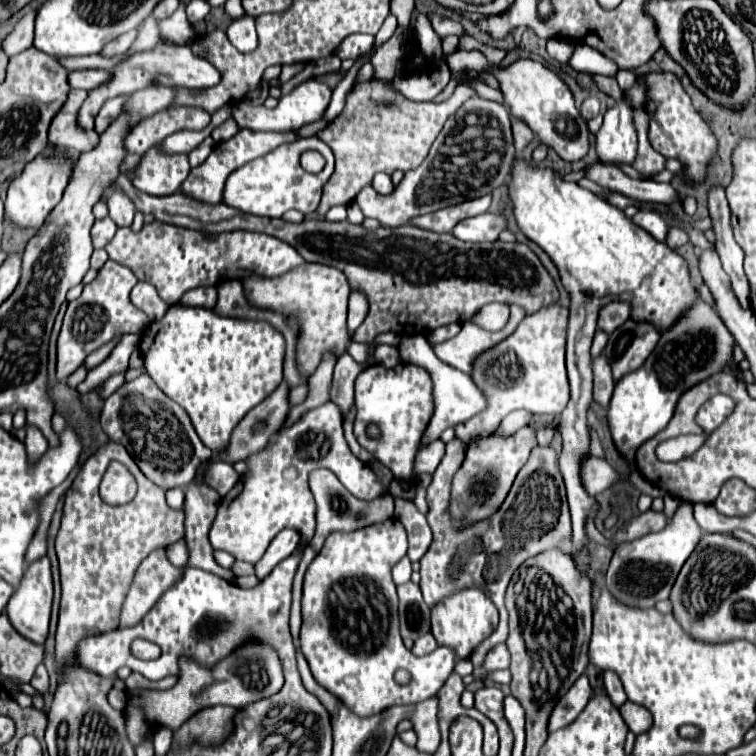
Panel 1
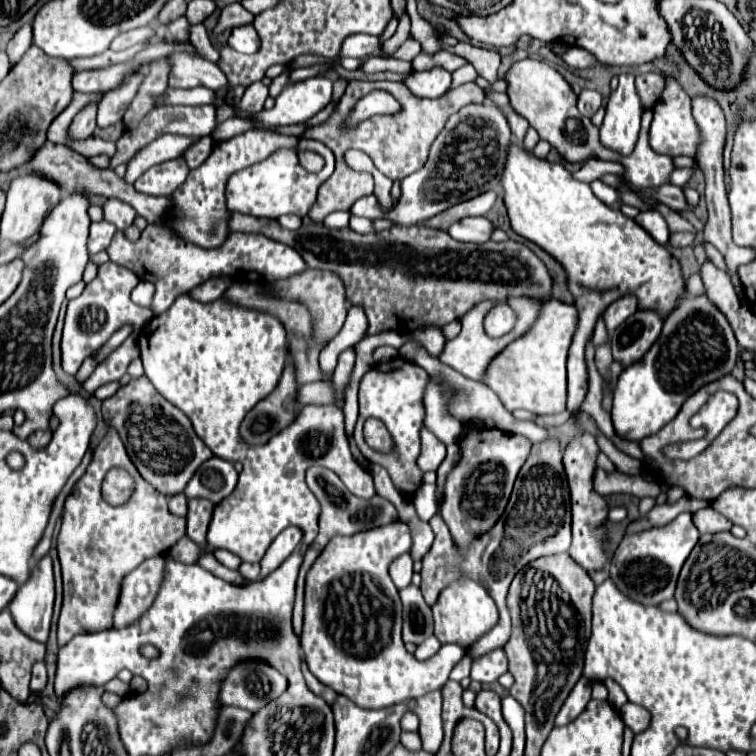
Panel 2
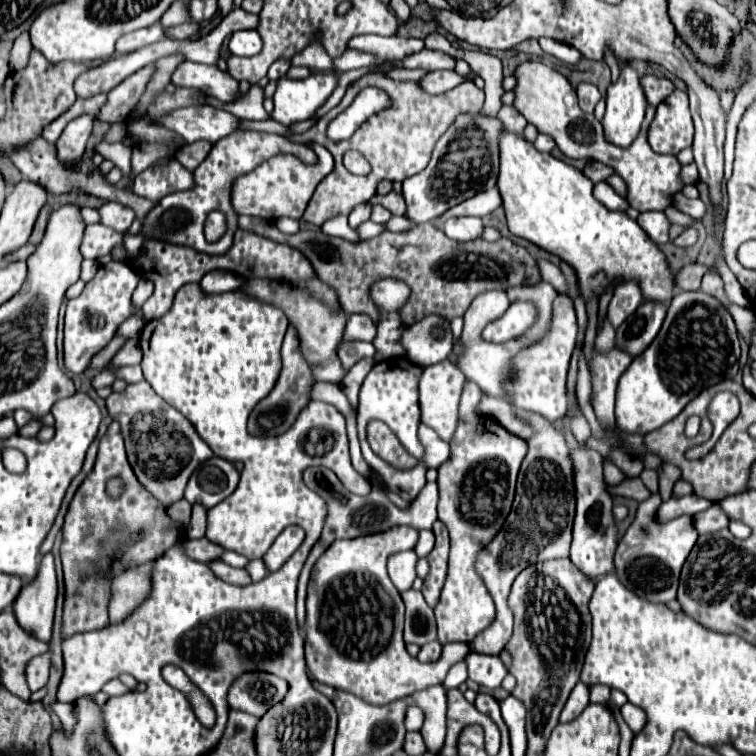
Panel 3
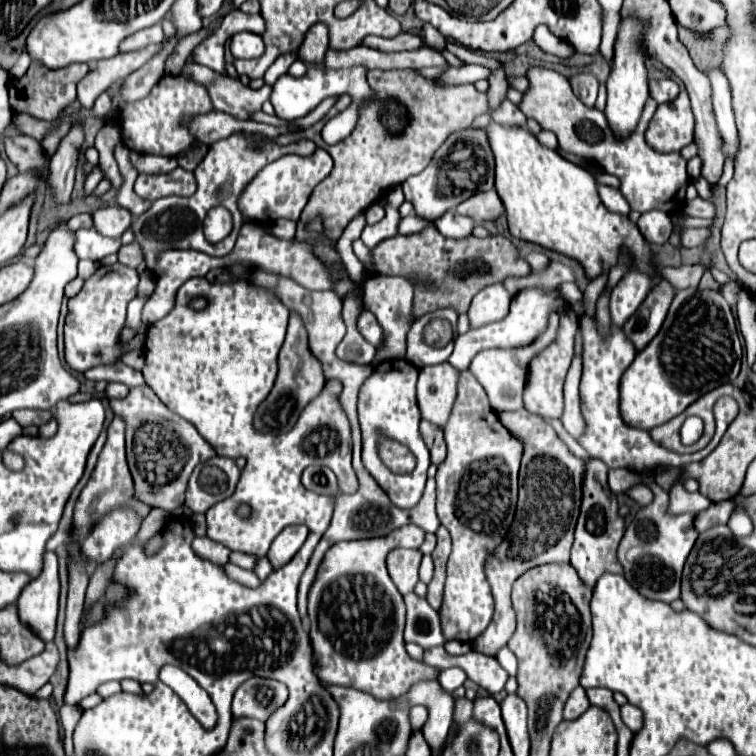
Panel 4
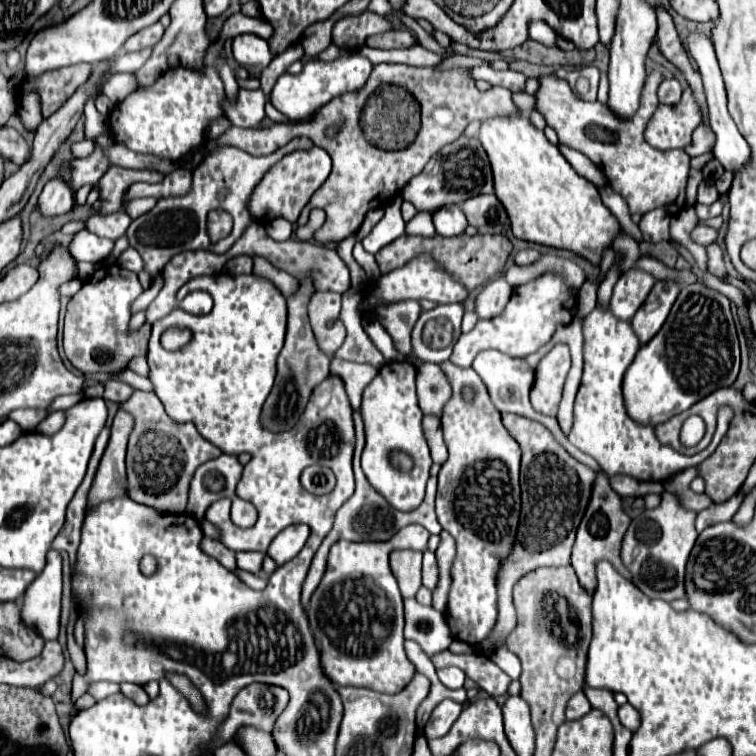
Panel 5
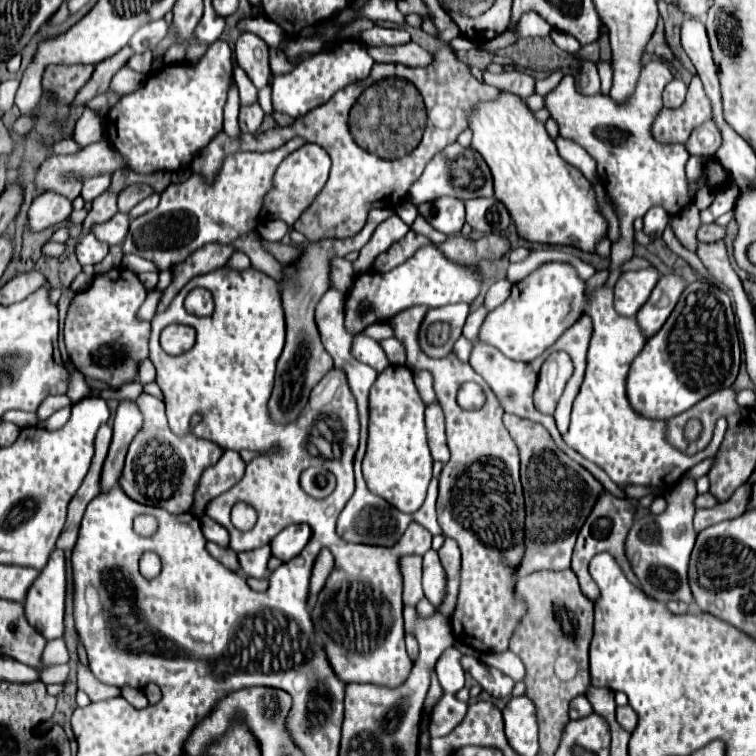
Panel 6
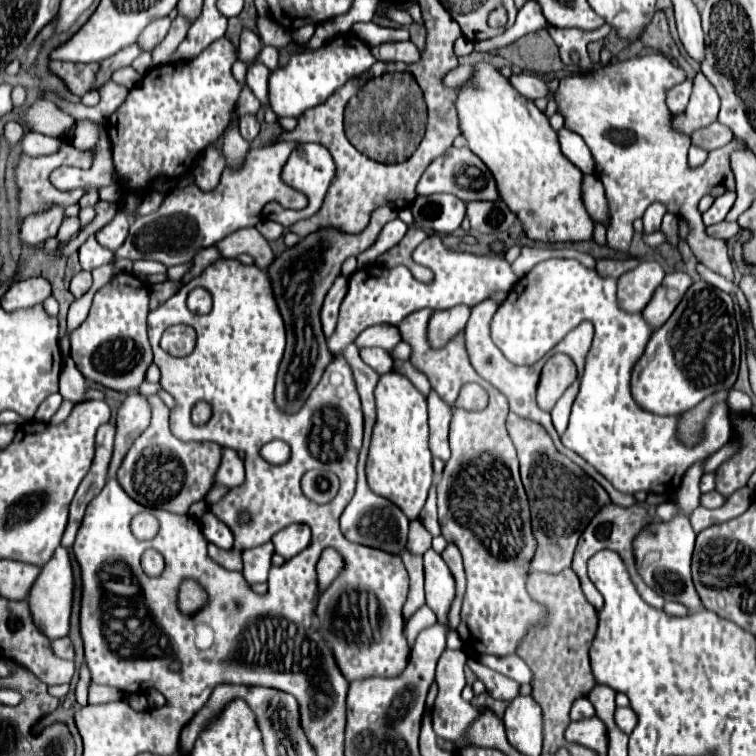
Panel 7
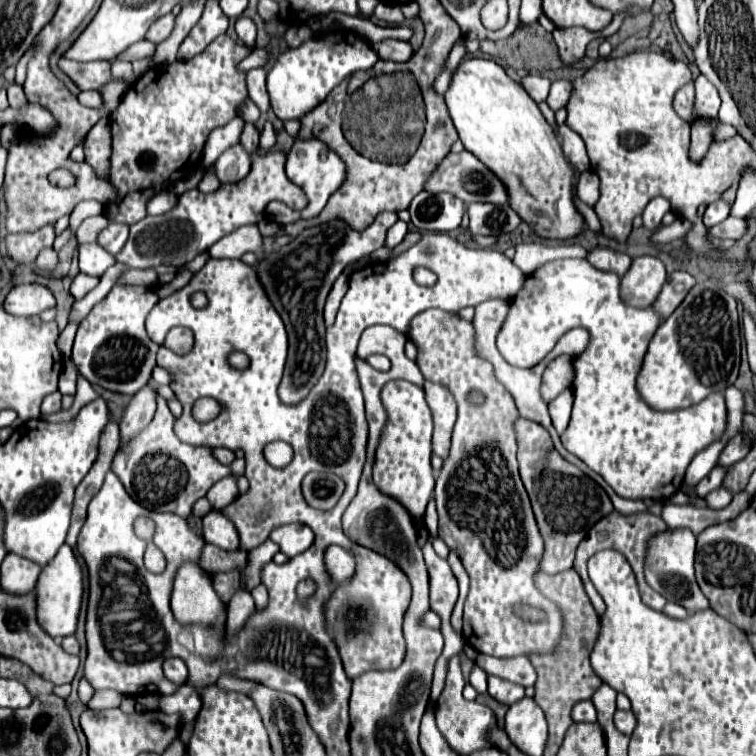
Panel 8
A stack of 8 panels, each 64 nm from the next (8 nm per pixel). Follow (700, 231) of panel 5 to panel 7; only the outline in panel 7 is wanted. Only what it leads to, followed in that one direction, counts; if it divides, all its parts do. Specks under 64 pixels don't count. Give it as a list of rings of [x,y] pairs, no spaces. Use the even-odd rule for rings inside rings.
[[[718,222],[706,228],[706,234],[712,238],[720,238],[720,240],[730,240],[738,234],[738,224],[736,222]]]

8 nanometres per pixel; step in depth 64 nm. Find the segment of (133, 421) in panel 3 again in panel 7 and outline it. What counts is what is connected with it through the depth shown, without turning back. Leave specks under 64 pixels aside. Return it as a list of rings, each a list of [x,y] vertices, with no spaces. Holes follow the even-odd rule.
[[[156,396],[146,398],[150,404],[150,426],[134,440],[128,450],[116,478],[124,492],[148,506],[160,508],[172,514],[188,514],[190,504],[204,498],[204,494],[212,488],[214,470],[218,470],[222,448],[214,442],[182,442],[168,428],[168,406]]]

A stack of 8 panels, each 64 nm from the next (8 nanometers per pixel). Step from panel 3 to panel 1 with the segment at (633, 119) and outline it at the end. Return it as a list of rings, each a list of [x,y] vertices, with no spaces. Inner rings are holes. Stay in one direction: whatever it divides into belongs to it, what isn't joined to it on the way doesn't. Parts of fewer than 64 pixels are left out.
[[[619,69],[616,74],[616,80],[620,84],[620,88],[626,90],[626,88],[630,88],[635,84],[636,74],[632,70]],[[624,96],[616,102],[614,108],[610,108],[604,116],[604,124],[600,132],[596,134],[596,152],[598,160],[604,164],[632,164],[636,158],[636,130],[632,124],[632,106],[630,100]]]

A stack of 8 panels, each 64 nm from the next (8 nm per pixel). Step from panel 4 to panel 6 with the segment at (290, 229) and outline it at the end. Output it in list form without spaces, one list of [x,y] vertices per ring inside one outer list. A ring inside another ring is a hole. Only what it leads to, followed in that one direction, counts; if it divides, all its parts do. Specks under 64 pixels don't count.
[[[270,220],[270,222],[258,224],[258,232],[270,242],[280,242],[290,232],[290,226],[282,220]]]

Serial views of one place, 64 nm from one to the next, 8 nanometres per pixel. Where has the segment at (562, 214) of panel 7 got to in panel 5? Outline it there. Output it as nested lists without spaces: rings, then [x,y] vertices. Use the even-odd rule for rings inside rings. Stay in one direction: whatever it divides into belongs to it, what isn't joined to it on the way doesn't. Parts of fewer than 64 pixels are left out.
[[[516,114],[512,118],[486,120],[484,126],[480,128],[478,138],[490,158],[492,172],[494,172],[494,190],[496,190],[498,200],[502,202],[502,206],[508,212],[512,234],[520,240],[536,242],[536,244],[550,246],[550,248],[570,250],[570,252],[586,258],[594,266],[598,266],[602,260],[602,252],[606,248],[610,248],[614,238],[622,232],[616,216],[602,204],[598,188],[590,180],[580,176],[570,166],[570,162],[560,154],[558,146],[550,144],[546,140],[544,132],[536,130],[530,124],[530,120],[526,120],[520,114]]]

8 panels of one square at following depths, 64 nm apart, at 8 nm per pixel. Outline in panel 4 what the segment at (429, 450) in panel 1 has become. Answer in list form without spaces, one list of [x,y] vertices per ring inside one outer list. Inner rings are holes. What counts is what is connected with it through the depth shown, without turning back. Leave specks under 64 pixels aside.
[[[422,420],[420,422],[420,436],[430,450],[430,462],[436,466],[442,464],[446,460],[446,442],[444,442],[442,430],[438,426]]]

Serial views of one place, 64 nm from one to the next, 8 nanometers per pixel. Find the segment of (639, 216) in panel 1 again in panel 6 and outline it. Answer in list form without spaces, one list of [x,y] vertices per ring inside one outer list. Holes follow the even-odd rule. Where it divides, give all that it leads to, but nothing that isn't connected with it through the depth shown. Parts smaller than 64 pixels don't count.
[[[654,206],[644,216],[644,234],[650,238],[660,238],[668,226],[668,212],[662,206]]]

